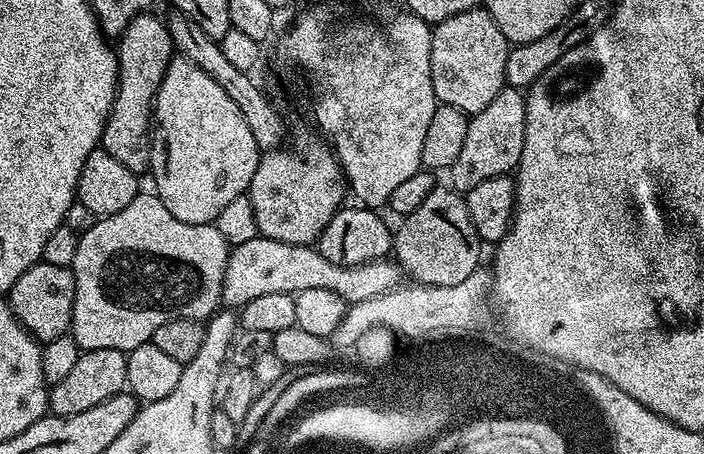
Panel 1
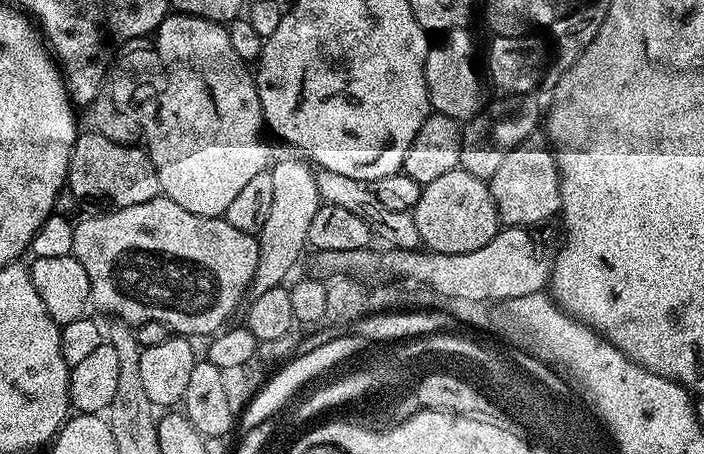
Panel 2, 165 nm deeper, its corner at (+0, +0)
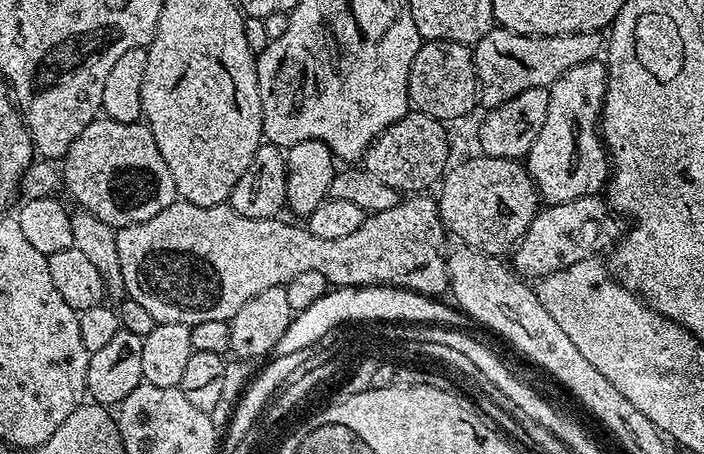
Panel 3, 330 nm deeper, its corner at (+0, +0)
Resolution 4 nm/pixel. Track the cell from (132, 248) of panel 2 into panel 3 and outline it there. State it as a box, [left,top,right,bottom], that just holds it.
[116,194,448,326]

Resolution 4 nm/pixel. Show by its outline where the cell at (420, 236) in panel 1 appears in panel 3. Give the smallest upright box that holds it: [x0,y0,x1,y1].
[438,154,538,258]

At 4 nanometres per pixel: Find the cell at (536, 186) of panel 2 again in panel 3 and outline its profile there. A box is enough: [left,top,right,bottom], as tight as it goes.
[526,58,610,205]

